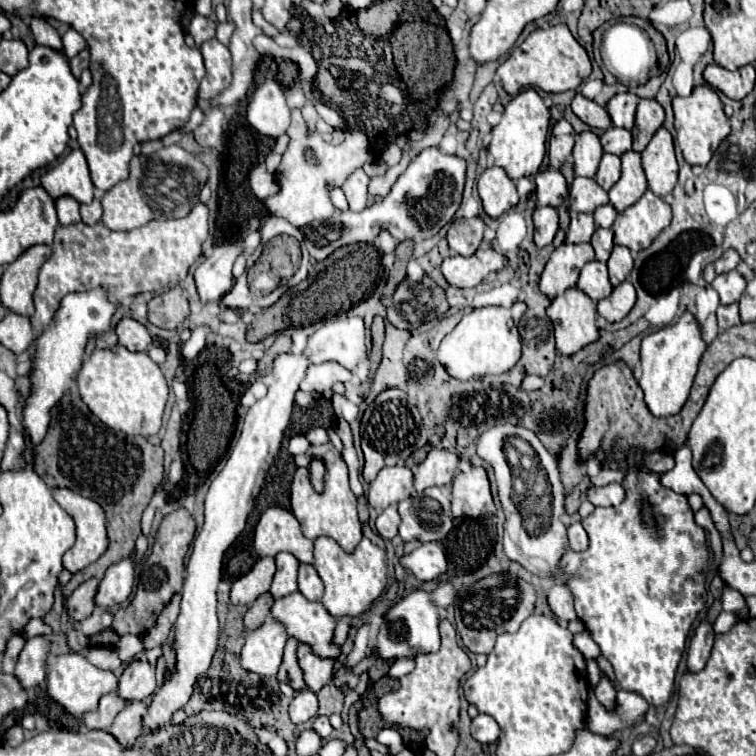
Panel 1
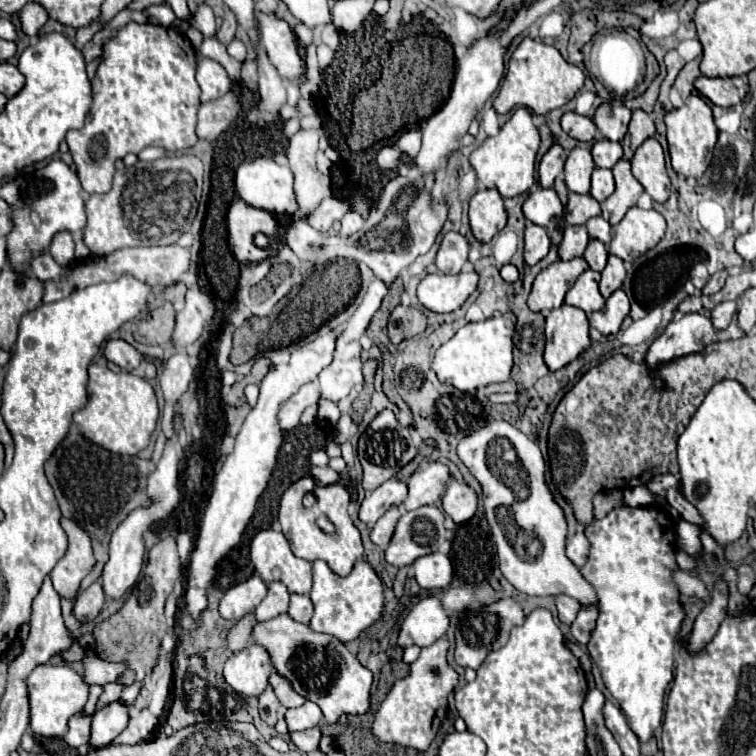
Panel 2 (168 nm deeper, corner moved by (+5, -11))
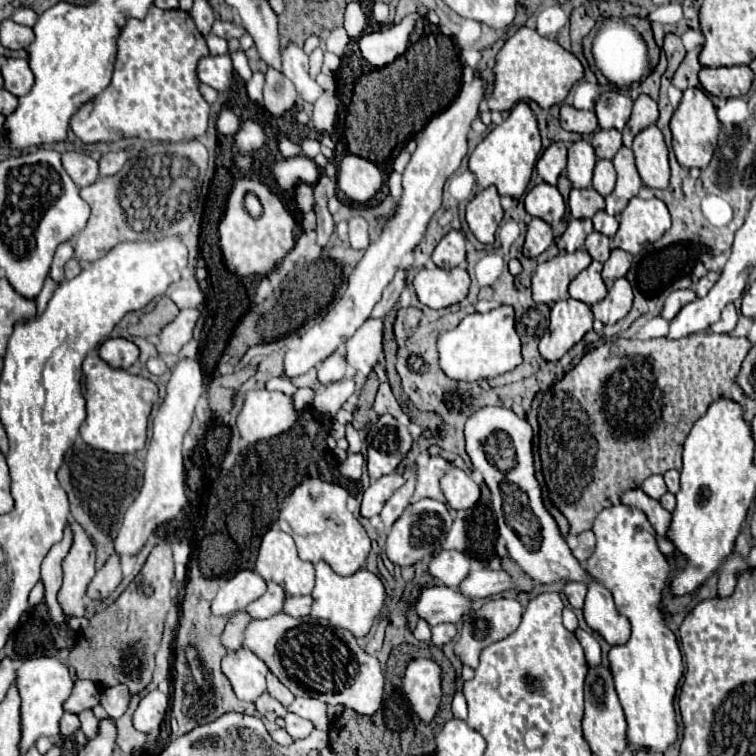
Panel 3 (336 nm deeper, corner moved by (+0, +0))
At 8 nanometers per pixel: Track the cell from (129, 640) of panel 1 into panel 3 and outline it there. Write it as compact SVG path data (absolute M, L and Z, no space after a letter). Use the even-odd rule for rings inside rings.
M93 711L79 713L79 721L81 721L81 729L85 731L87 739L95 739L99 733L99 719L93 715Z

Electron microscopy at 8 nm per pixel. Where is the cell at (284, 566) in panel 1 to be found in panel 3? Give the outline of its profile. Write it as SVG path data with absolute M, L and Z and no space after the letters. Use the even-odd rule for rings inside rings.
M267 583L265 595L247 605L245 611L251 615L251 619L267 619L283 609L283 601L285 601L283 589L277 583Z

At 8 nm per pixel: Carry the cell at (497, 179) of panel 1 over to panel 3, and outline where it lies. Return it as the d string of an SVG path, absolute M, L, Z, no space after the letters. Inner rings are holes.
M487 187L479 195L475 195L465 207L467 225L475 239L481 243L493 243L495 239L495 229L503 219L503 209L499 201L501 197L497 189Z

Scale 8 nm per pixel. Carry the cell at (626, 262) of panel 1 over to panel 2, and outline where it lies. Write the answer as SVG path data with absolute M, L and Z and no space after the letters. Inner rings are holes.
M608 256L608 264L602 270L602 280L600 280L600 292L604 298L608 298L614 290L622 286L626 278L626 268L624 262L618 256Z

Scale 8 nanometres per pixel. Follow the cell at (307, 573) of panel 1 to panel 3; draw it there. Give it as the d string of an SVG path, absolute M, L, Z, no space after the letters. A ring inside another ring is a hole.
M289 597L289 599L285 599L283 613L291 615L291 617L305 617L311 611L311 603L313 603L311 597Z

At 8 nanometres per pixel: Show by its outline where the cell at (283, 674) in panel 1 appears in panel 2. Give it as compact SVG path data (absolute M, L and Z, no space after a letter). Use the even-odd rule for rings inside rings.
M268 686L260 696L260 716L262 716L262 720L266 724L274 726L280 718L284 718L284 712L286 712L286 708L278 700L278 696L274 696L274 690Z

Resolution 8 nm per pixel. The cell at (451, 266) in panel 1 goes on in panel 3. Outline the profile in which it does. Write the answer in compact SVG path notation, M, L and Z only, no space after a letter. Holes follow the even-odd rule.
M421 269L413 279L419 301L431 309L443 309L461 303L469 291L469 275L465 269Z

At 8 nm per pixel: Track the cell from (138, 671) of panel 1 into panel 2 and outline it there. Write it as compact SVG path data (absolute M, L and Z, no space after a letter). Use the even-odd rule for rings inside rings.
M122 700L110 702L102 710L98 710L92 720L90 746L102 748L106 744L112 744L112 740L126 728L128 718L130 718L130 706L126 706Z

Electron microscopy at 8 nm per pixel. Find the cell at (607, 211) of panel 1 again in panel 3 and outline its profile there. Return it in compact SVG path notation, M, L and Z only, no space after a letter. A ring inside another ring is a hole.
M597 211L593 217L593 227L597 233L603 233L605 237L613 237L617 233L619 221L617 221L617 217L607 215L605 211Z

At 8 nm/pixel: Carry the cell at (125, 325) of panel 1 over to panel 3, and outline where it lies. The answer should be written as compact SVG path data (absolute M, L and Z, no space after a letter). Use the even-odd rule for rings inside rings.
M107 339L99 347L99 357L115 369L129 369L139 359L139 349L127 339Z

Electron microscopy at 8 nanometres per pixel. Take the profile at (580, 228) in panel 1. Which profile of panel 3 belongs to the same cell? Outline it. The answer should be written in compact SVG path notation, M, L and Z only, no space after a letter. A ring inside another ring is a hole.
M571 219L567 229L565 229L565 233L561 235L559 243L561 243L563 251L573 253L573 251L583 247L585 237L587 237L587 233L585 233L585 227L583 227L583 219Z

